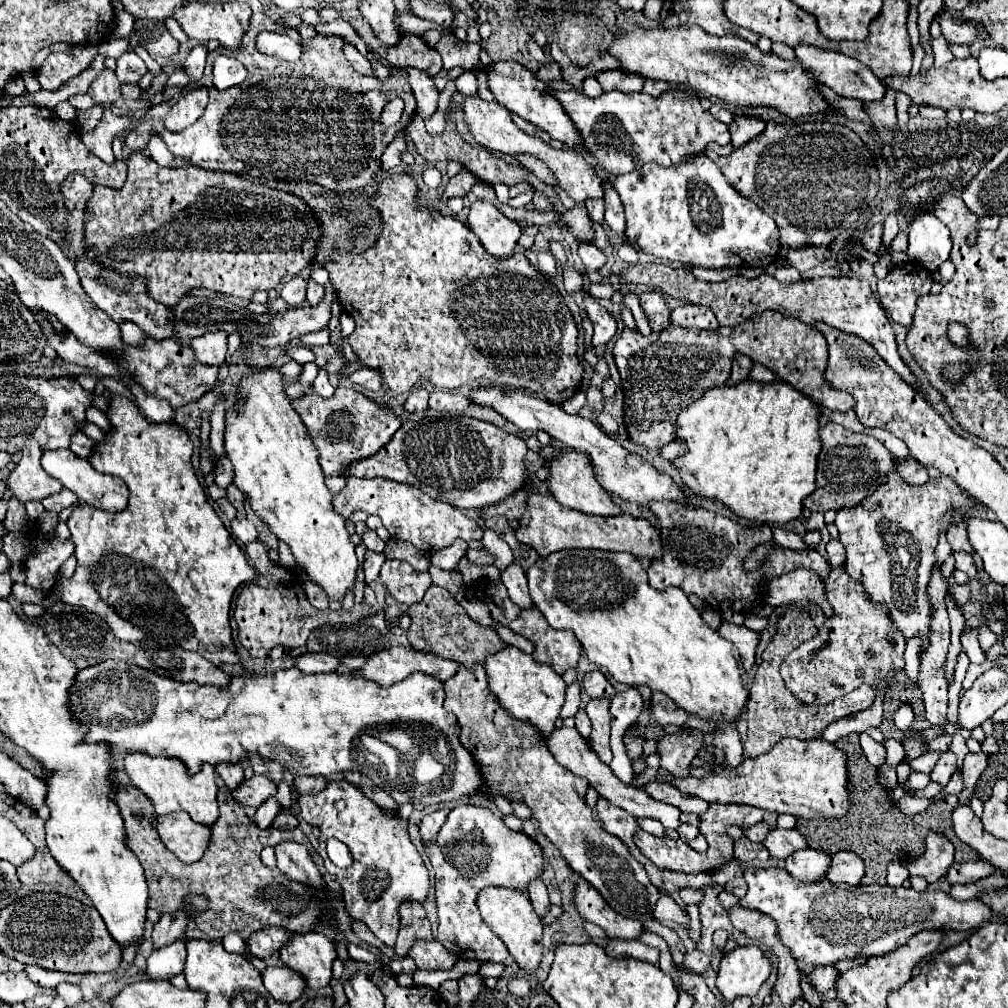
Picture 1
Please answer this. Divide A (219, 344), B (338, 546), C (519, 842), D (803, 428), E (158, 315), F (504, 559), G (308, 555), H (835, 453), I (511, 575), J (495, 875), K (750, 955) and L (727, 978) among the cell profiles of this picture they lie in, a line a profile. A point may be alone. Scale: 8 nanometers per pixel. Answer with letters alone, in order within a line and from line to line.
A
B G
C J
D
E
F
H
I
K L

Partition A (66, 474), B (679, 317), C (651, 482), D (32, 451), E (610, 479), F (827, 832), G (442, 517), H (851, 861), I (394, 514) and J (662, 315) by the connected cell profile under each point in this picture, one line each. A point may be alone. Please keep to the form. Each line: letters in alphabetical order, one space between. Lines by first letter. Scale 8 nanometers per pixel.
A
B
C E
D
F
G I
H
J

